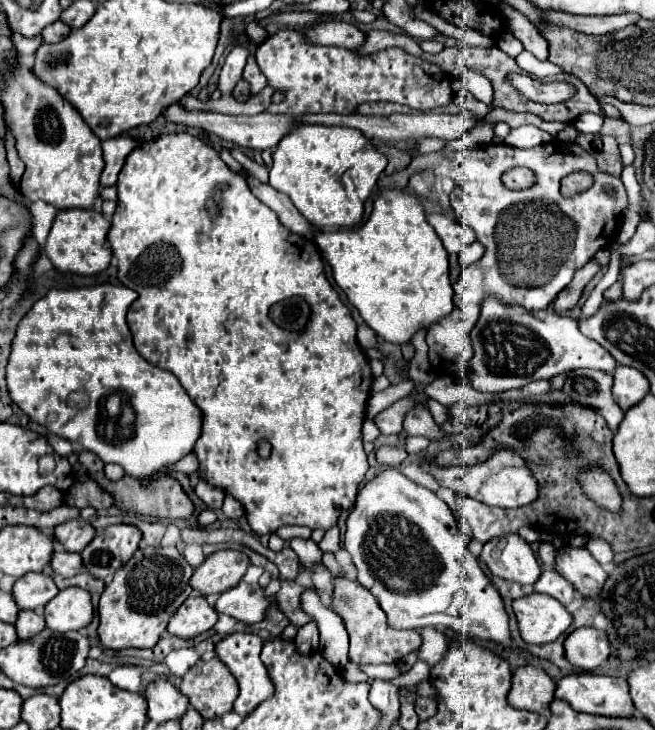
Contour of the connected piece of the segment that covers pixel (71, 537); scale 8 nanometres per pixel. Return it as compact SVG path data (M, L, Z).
M84 519L66 521L54 529L54 537L58 537L58 543L62 543L66 551L76 551L76 553L80 553L94 539L94 535L96 529L90 525L90 521Z

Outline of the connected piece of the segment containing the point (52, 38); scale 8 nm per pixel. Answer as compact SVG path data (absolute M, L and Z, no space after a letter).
M54 21L52 25L48 25L44 31L42 31L42 37L46 43L58 43L62 41L64 37L70 35L70 27L64 23L64 21Z

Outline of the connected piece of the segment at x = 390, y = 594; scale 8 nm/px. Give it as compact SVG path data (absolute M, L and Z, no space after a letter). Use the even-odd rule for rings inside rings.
M386 469L358 491L346 525L344 549L352 555L352 563L358 569L358 583L378 599L390 627L430 627L440 631L449 628L469 639L478 637L510 645L508 613L498 591L480 569L478 559L470 553L470 537L458 529L450 507L430 489L410 481L398 469Z

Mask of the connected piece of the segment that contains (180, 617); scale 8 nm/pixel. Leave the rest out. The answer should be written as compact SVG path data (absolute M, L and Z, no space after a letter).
M192 595L180 605L174 619L170 619L168 633L182 639L194 639L196 635L212 629L216 621L218 613L208 603L208 599L204 595Z

